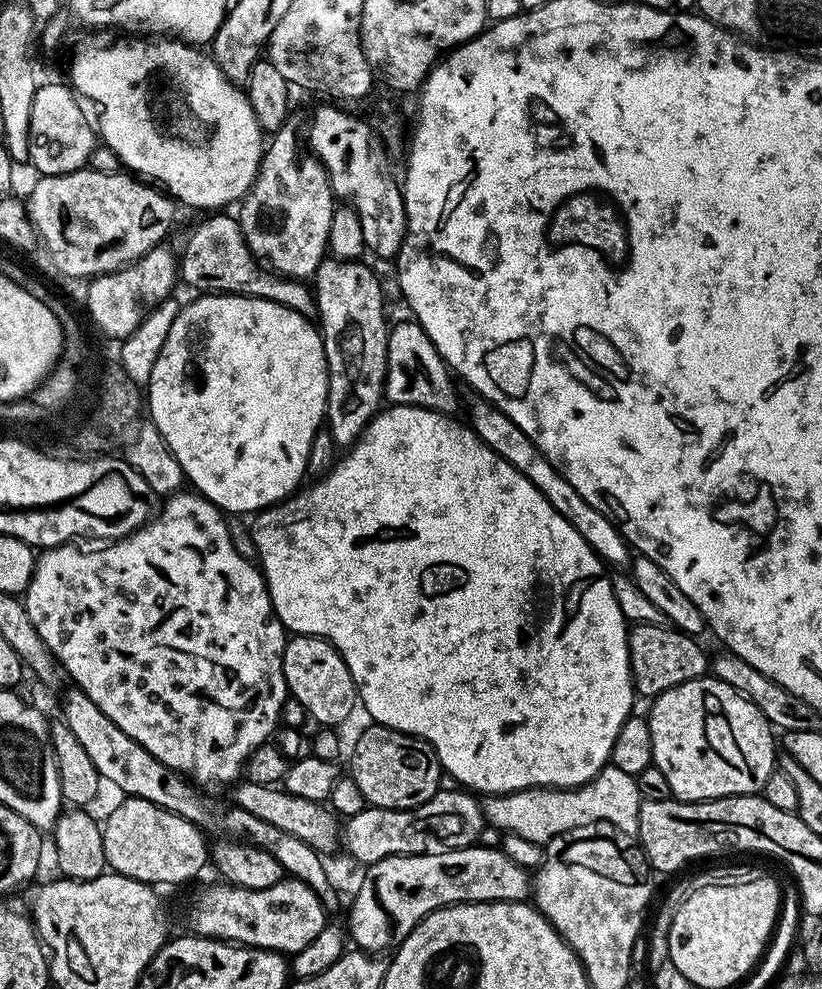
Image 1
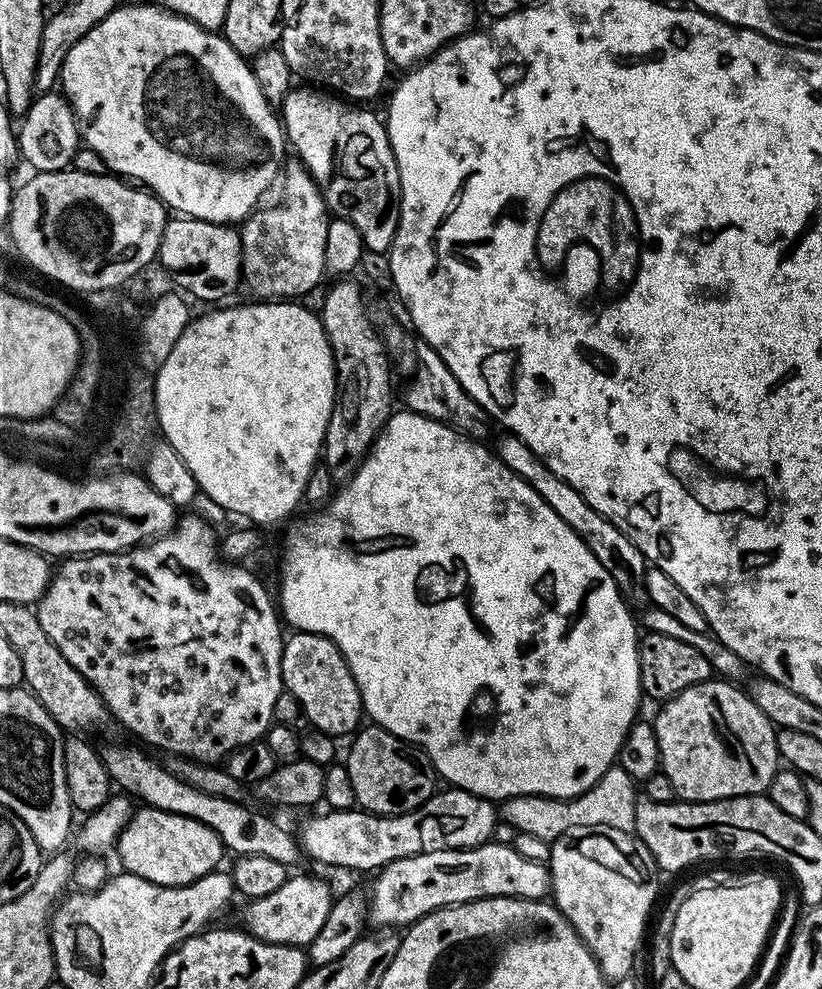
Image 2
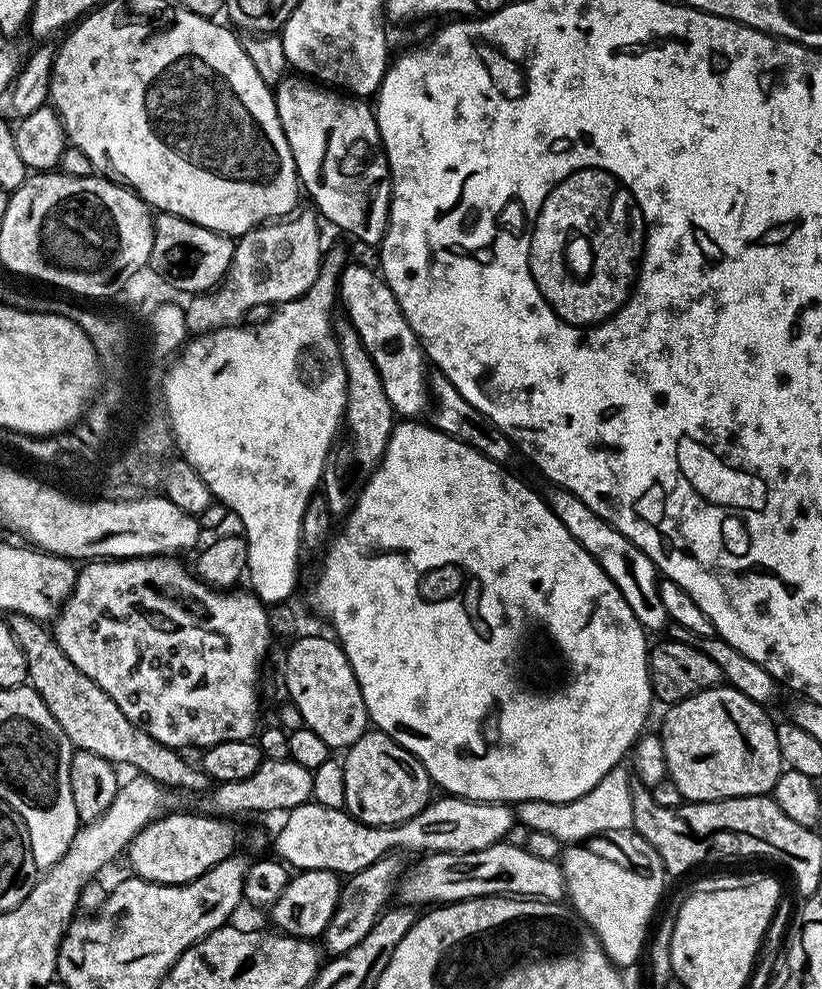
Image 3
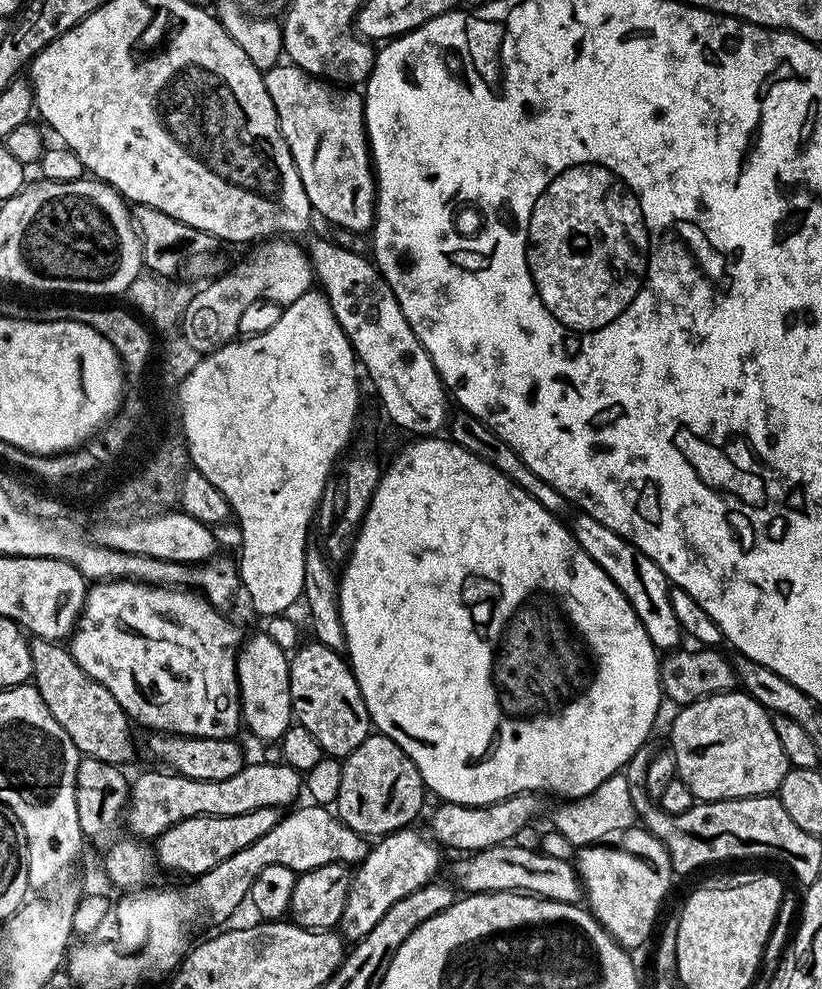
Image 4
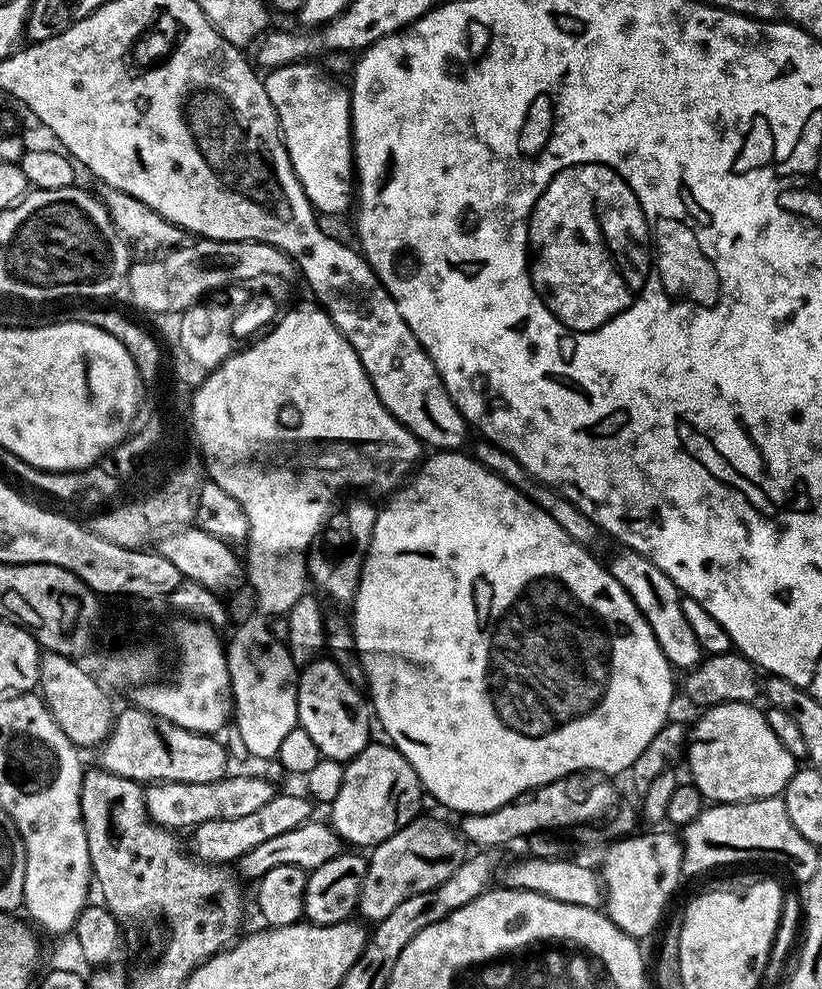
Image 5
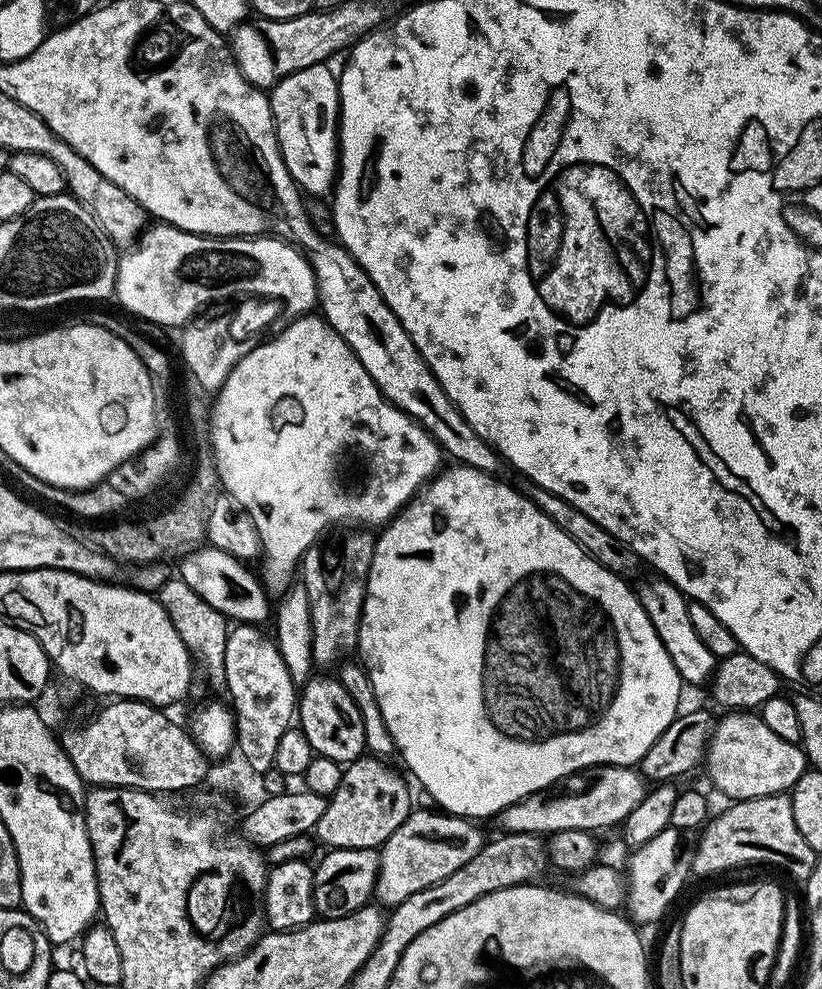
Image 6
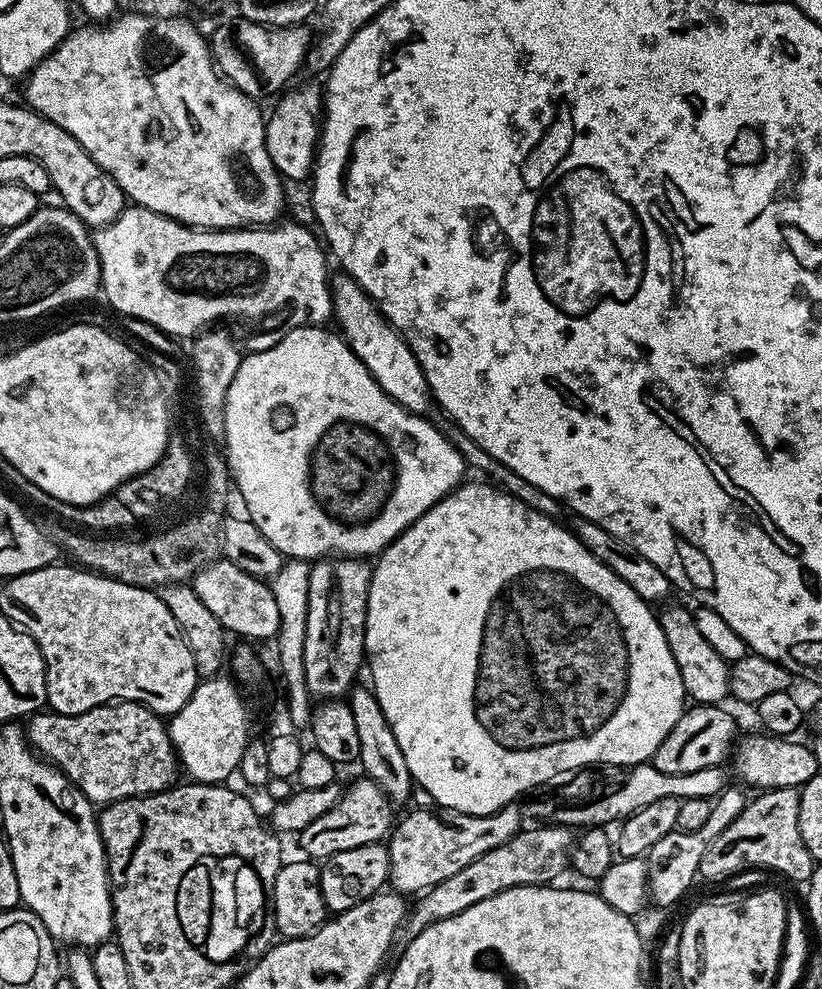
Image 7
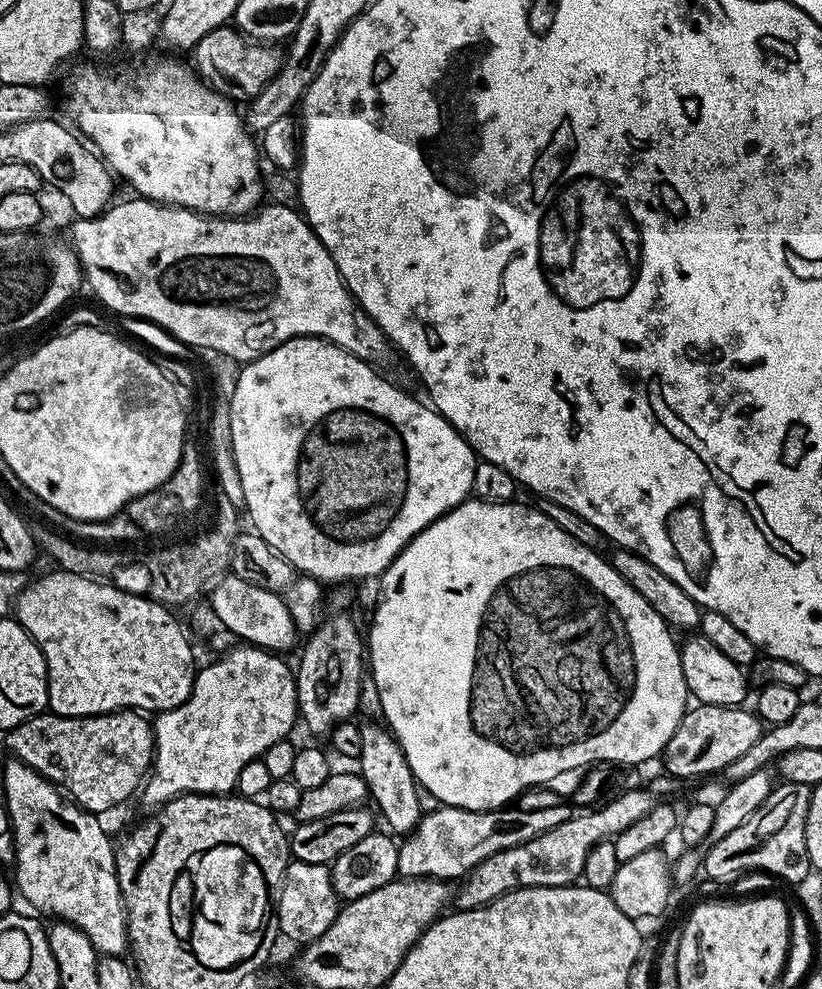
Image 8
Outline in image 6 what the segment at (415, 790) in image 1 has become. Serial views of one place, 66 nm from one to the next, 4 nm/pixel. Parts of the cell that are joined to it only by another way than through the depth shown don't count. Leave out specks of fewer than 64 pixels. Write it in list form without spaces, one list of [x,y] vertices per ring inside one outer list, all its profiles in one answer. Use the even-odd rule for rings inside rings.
[[[365,754],[360,757],[358,760],[353,760],[351,764],[347,765],[347,767],[344,768],[344,773],[342,774],[342,782],[338,782],[338,790],[334,790],[334,794],[332,796],[328,797],[328,809],[324,811],[322,814],[322,818],[318,818],[318,822],[316,823],[316,827],[314,829],[314,836],[317,841],[318,839],[321,840],[322,843],[328,844],[324,845],[327,846],[329,849],[333,848],[374,848],[379,849],[381,845],[387,842],[387,840],[390,838],[392,834],[404,822],[406,822],[407,818],[411,813],[414,811],[414,805],[413,805],[413,789],[408,789],[409,781],[405,779],[403,780],[402,777],[399,776],[398,773],[395,772],[394,769],[391,768],[391,763],[385,762],[383,759],[377,758],[371,754]]]

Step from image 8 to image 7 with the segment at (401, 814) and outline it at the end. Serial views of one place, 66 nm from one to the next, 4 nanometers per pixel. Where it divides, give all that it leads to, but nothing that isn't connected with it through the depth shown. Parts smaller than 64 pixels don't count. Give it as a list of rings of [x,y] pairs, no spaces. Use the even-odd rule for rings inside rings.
[[[363,683],[353,684],[347,694],[346,703],[350,714],[354,714],[354,722],[358,729],[359,767],[364,767],[363,775],[387,794],[393,805],[408,804],[412,799],[414,781],[406,766],[406,758],[402,758],[402,746],[398,746],[398,738],[394,738],[394,730],[390,730],[390,722],[386,722],[386,714],[382,714],[382,706],[378,702],[371,687]]]

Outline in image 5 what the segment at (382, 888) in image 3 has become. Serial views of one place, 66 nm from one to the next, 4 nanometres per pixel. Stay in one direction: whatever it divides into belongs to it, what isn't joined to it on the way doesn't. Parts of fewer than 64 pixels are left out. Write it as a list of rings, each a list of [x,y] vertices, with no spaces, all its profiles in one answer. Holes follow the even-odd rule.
[[[418,816],[390,838],[375,845],[371,852],[359,890],[357,913],[362,914],[365,921],[378,922],[406,898],[441,885],[464,862],[468,848],[453,827],[451,829],[434,816]]]

